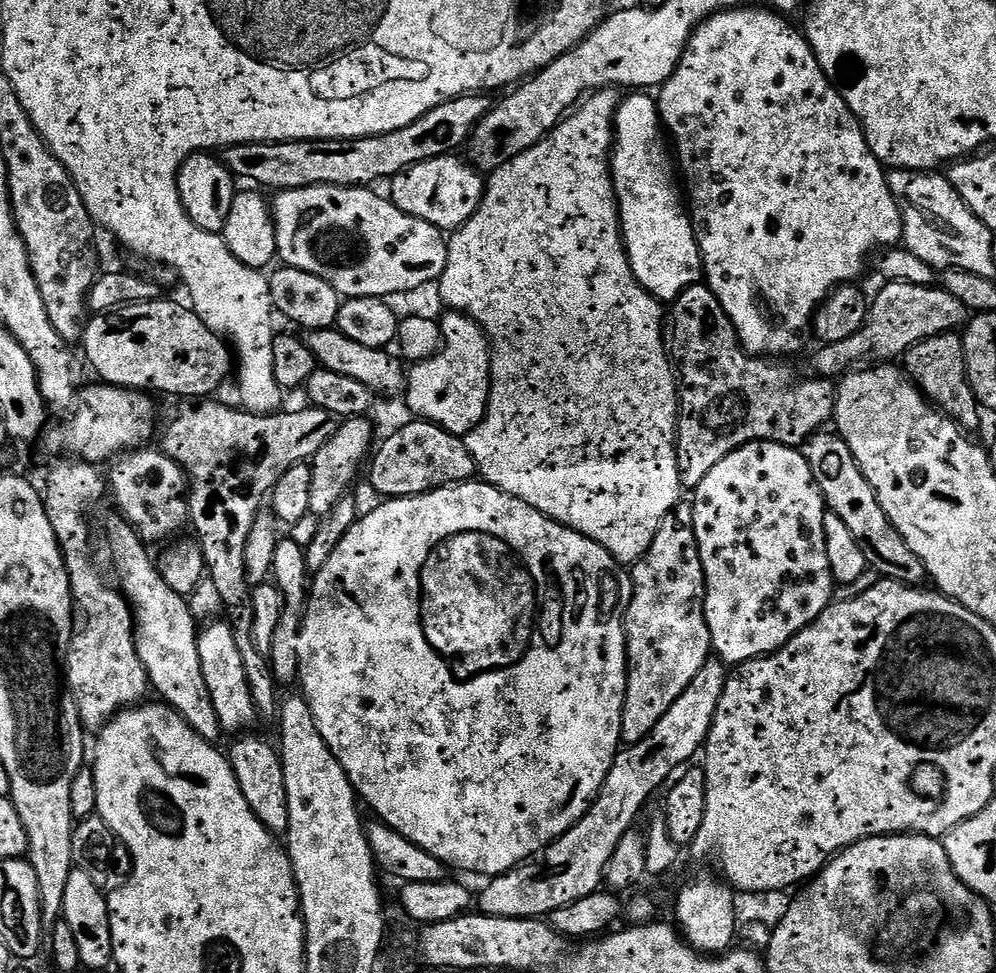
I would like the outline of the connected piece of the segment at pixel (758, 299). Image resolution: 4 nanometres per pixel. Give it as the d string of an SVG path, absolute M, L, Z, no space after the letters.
M762 6L729 8L727 12L709 16L697 28L692 29L692 37L688 39L688 45L680 56L674 74L660 85L656 100L660 123L674 145L674 156L682 173L692 230L696 233L696 244L700 248L702 276L705 281L708 279L707 291L716 295L714 300L721 313L726 314L727 319L729 316L733 326L740 331L740 336L744 339L744 351L757 358L784 358L787 353L796 351L800 346L802 330L807 324L809 327L814 313L827 296L837 286L856 282L864 268L864 259L875 248L888 250L904 239L904 212L888 188L885 169L868 148L864 131L844 105L843 98L828 81L828 76L822 71L807 39L799 31L796 33L784 20L787 19L783 15L775 14Z

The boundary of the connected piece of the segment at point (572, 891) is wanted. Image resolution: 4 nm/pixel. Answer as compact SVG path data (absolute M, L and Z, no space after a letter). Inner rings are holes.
M684 704L684 708L676 708L676 716L666 716L668 724L664 724L664 740L648 740L648 744L638 741L640 748L629 744L617 752L616 761L600 788L600 795L587 814L539 856L500 876L491 877L485 883L488 885L484 893L481 896L479 893L479 911L486 916L509 916L519 920L544 918L547 912L548 915L554 914L558 909L597 891L604 884L606 862L610 862L620 839L635 825L632 823L640 807L660 787L663 789L677 769L691 761L688 759L695 752L697 755L701 751L712 725L712 714L712 704ZM692 708L696 708L696 712L692 712ZM672 724L680 724L680 732L676 732ZM672 740L676 740L676 744L672 744Z

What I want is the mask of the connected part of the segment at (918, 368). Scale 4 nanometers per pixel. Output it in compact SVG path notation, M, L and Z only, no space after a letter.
M955 331L943 332L940 336L915 344L904 353L902 363L908 367L907 375L918 385L919 391L933 405L943 409L961 429L979 426L980 416L976 413L978 401L972 392L972 385L968 383L968 373L964 367L964 342Z

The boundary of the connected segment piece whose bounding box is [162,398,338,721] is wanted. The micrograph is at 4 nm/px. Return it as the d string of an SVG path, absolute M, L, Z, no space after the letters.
M208 398L203 402L197 403L200 404L197 408L188 408L185 412L178 413L164 428L164 444L162 444L162 450L171 460L176 460L178 463L183 464L184 471L187 472L190 477L190 520L193 526L194 524L196 526L197 534L195 533L195 535L198 537L200 549L204 552L204 563L206 565L207 575L218 588L223 604L223 611L226 615L228 614L228 616L226 616L227 623L231 624L234 630L234 638L238 642L238 650L242 653L242 662L246 666L246 678L248 679L249 686L252 688L252 701L256 704L256 711L263 719L265 716L266 719L275 721L278 716L278 700L276 704L276 690L278 690L278 684L276 680L273 679L269 657L265 655L265 653L263 656L262 653L256 652L256 636L252 633L252 627L255 626L256 620L258 621L258 613L256 613L252 605L252 588L248 583L248 571L244 565L246 562L246 538L250 538L250 530L254 526L257 516L260 515L262 509L265 507L266 501L271 497L277 482L279 482L295 464L303 464L311 461L313 457L315 457L316 453L328 443L328 439L335 434L338 427L338 420L337 417L326 411L326 409L315 406L307 406L308 408L302 409L301 412L281 410L274 412L272 415L256 415L245 411L244 408L240 406L231 408L228 404L215 404L214 401L215 399Z

